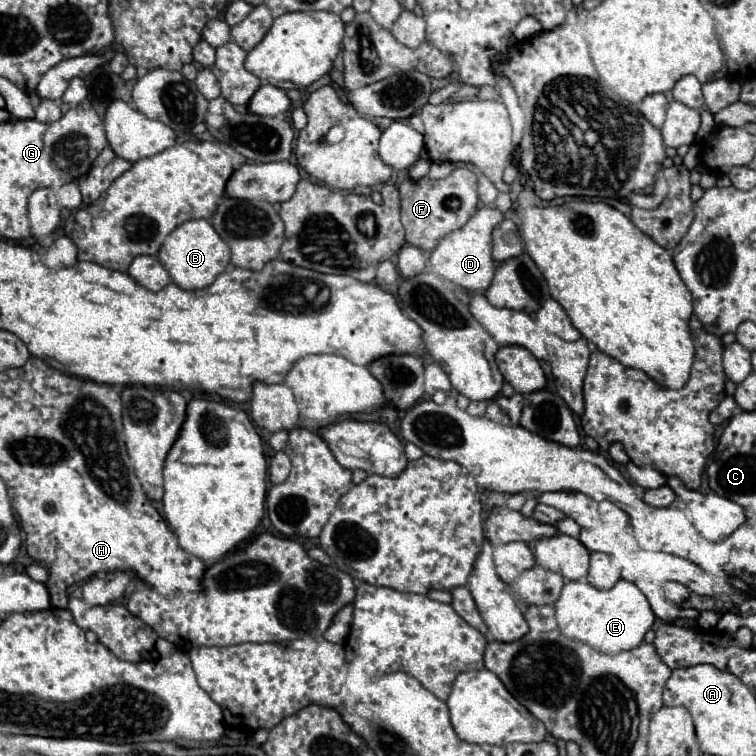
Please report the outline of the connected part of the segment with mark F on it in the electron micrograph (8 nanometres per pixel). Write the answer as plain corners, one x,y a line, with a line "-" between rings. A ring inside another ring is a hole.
459,167
449,177
439,181
431,177
403,179
403,183
399,185
399,197
401,197
401,223
405,227
405,241
431,253
445,235
463,227
477,211
479,207
477,175
465,167
-
451,197
459,201
459,207
447,207
447,201

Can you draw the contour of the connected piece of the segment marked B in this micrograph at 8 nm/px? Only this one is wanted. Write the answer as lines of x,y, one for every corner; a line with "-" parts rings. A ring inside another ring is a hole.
193,219
179,225
167,237
167,241
159,249
159,257
173,283
177,283
181,289
203,289
209,287
229,267
231,251
207,219

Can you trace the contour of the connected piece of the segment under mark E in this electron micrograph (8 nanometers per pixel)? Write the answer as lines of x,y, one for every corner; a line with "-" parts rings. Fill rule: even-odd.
567,581
563,585
561,597
555,603
555,617
559,631
565,637
587,643
607,655
617,655
639,647
655,621
647,597
629,581
617,581
607,591
601,591
585,581

